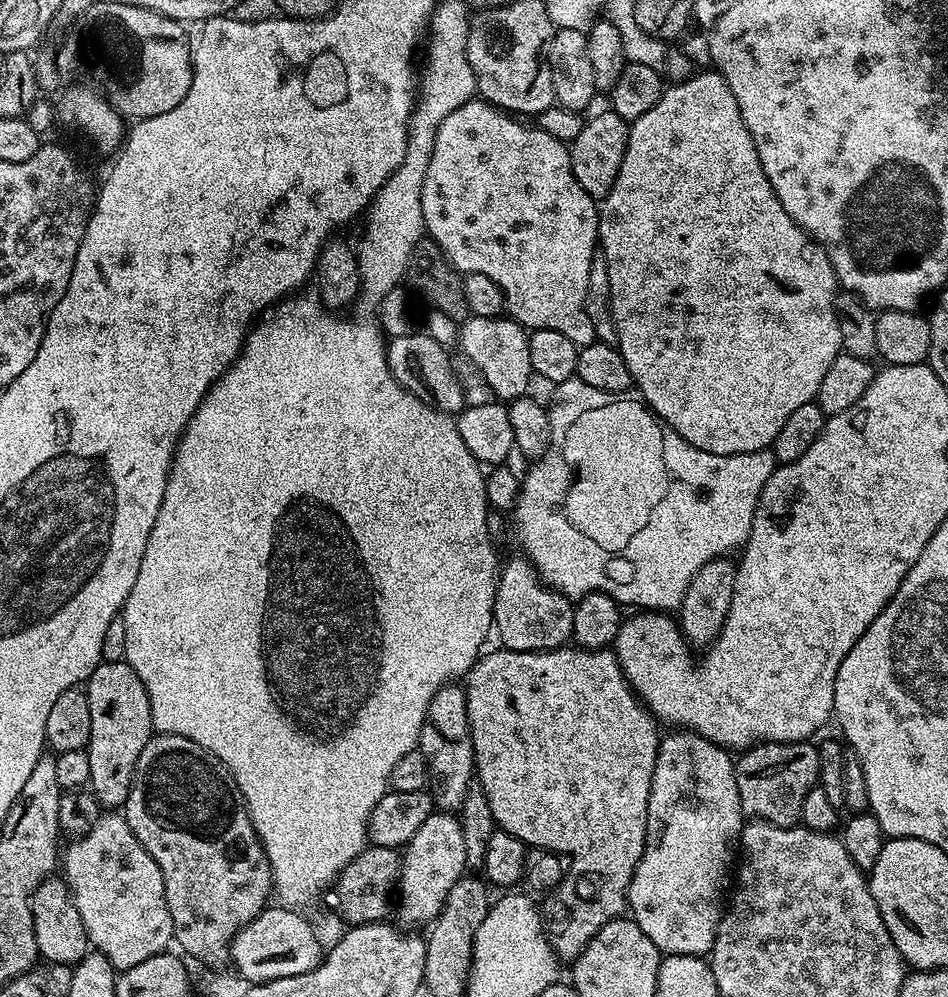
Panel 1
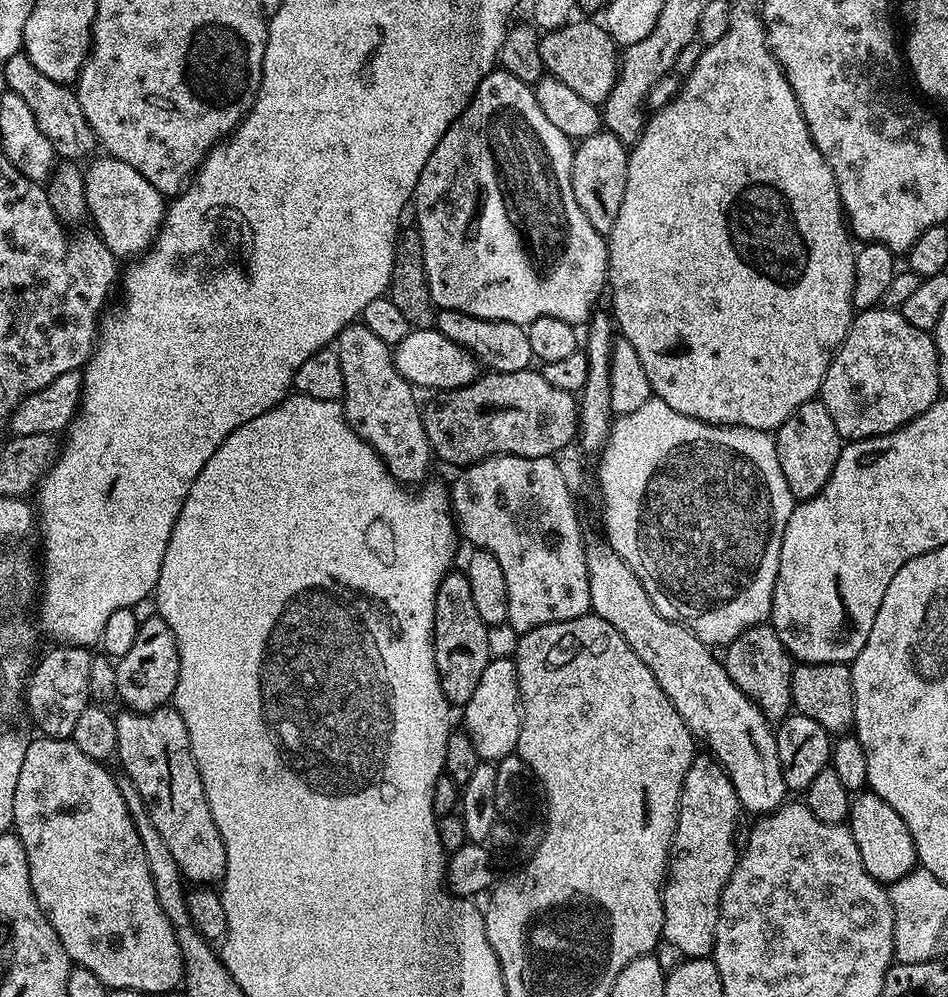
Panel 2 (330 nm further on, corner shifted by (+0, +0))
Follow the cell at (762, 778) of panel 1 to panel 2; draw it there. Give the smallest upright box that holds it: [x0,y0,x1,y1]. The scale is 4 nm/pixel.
[722,623,794,722]

